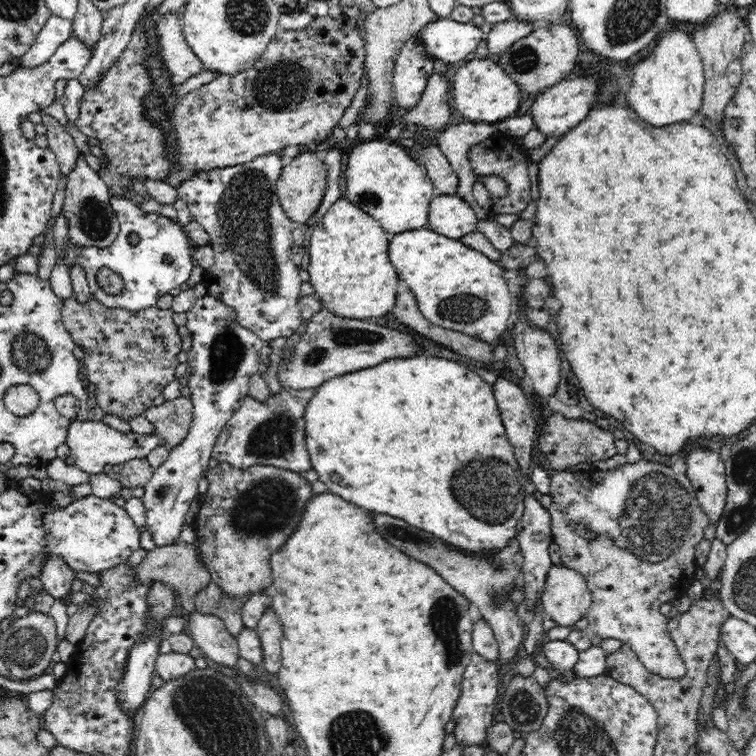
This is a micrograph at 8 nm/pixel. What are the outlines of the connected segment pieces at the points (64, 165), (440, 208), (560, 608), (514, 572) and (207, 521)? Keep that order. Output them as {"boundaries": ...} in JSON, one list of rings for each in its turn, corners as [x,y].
{"boundaries":[[[[42,113],[42,124],[46,127],[45,138],[49,150],[56,155],[60,163],[60,172],[68,174],[74,166],[79,150],[74,138],[68,132],[66,125],[61,124],[54,116]]],[[[435,194],[430,202],[428,228],[441,235],[459,239],[476,231],[478,215],[469,203],[457,194]]],[[[553,564],[542,598],[547,617],[556,621],[557,625],[572,627],[586,616],[591,600],[585,579],[576,570],[563,564]]],[[[372,514],[376,518],[376,526],[382,532],[382,536],[404,550],[406,554],[414,556],[420,562],[430,564],[450,586],[454,586],[458,592],[462,592],[476,608],[482,613],[483,620],[492,627],[496,639],[498,639],[499,656],[502,660],[510,660],[516,656],[522,647],[526,637],[526,624],[523,612],[518,601],[512,599],[512,592],[517,588],[516,578],[521,577],[522,566],[518,564],[518,554],[521,549],[516,537],[510,537],[502,548],[492,552],[467,552],[462,548],[456,548],[448,542],[444,542],[438,536],[432,536],[430,532],[418,530],[408,526],[404,520],[392,518],[384,514]]],[[[219,462],[210,466],[206,474],[209,489],[198,500],[199,511],[195,514],[193,526],[198,535],[196,544],[212,581],[233,598],[268,590],[266,586],[272,582],[270,556],[276,552],[276,548],[280,548],[280,544],[284,544],[284,540],[288,540],[288,534],[296,530],[296,522],[302,518],[300,512],[304,512],[307,500],[314,494],[311,482],[301,473],[261,464],[238,468],[227,462]]]]}

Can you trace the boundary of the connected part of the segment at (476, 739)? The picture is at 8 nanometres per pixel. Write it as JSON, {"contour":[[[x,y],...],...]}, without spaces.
{"contour":[[[478,653],[472,656],[472,662],[466,666],[466,672],[464,672],[464,680],[461,683],[461,694],[459,696],[457,705],[452,712],[454,718],[457,719],[457,727],[454,732],[457,736],[456,741],[462,741],[467,745],[480,744],[486,745],[486,735],[488,727],[492,724],[492,714],[494,714],[494,704],[500,698],[502,688],[499,687],[501,684],[500,670],[494,661],[484,658]]]}

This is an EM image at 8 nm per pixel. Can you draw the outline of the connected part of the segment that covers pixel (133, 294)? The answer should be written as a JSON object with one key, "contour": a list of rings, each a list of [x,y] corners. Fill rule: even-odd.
{"contour":[[[122,193],[120,196],[110,195],[110,207],[117,215],[119,221],[119,233],[116,240],[108,248],[98,248],[86,245],[76,245],[72,241],[65,242],[63,250],[63,264],[68,269],[77,266],[84,272],[89,284],[89,289],[93,298],[106,308],[121,308],[128,312],[138,312],[144,308],[156,306],[159,298],[168,293],[176,293],[185,287],[185,283],[190,280],[190,272],[196,264],[193,258],[195,246],[189,241],[182,231],[178,221],[168,220],[164,216],[143,213],[138,205],[129,196]],[[132,234],[138,236],[138,242],[133,244],[130,239]],[[164,254],[171,254],[173,261],[171,265],[164,263]],[[110,267],[110,269],[120,274],[124,279],[124,294],[110,296],[103,292],[97,285],[95,276],[98,269]]]}

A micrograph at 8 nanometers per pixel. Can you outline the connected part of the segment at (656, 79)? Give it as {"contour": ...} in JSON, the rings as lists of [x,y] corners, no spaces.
{"contour":[[[683,28],[662,31],[654,48],[632,68],[632,88],[626,96],[632,108],[644,122],[662,128],[666,125],[689,121],[701,110],[704,94],[705,69],[693,35]]]}

